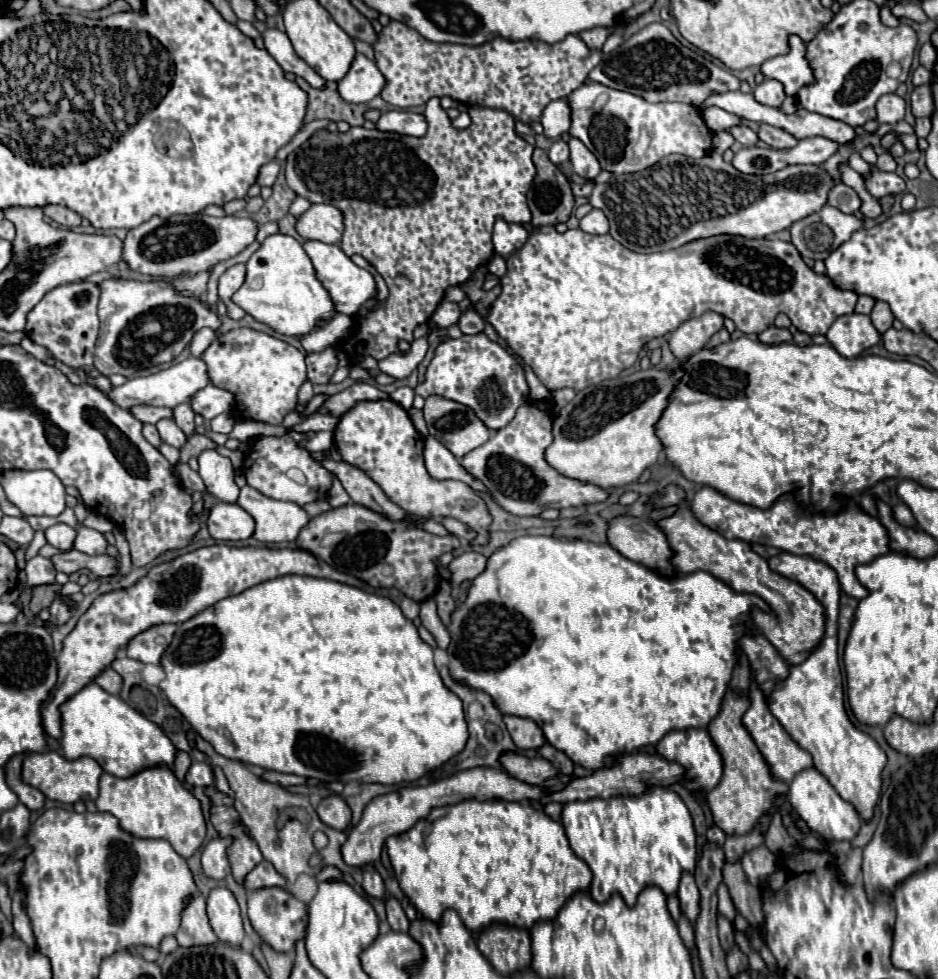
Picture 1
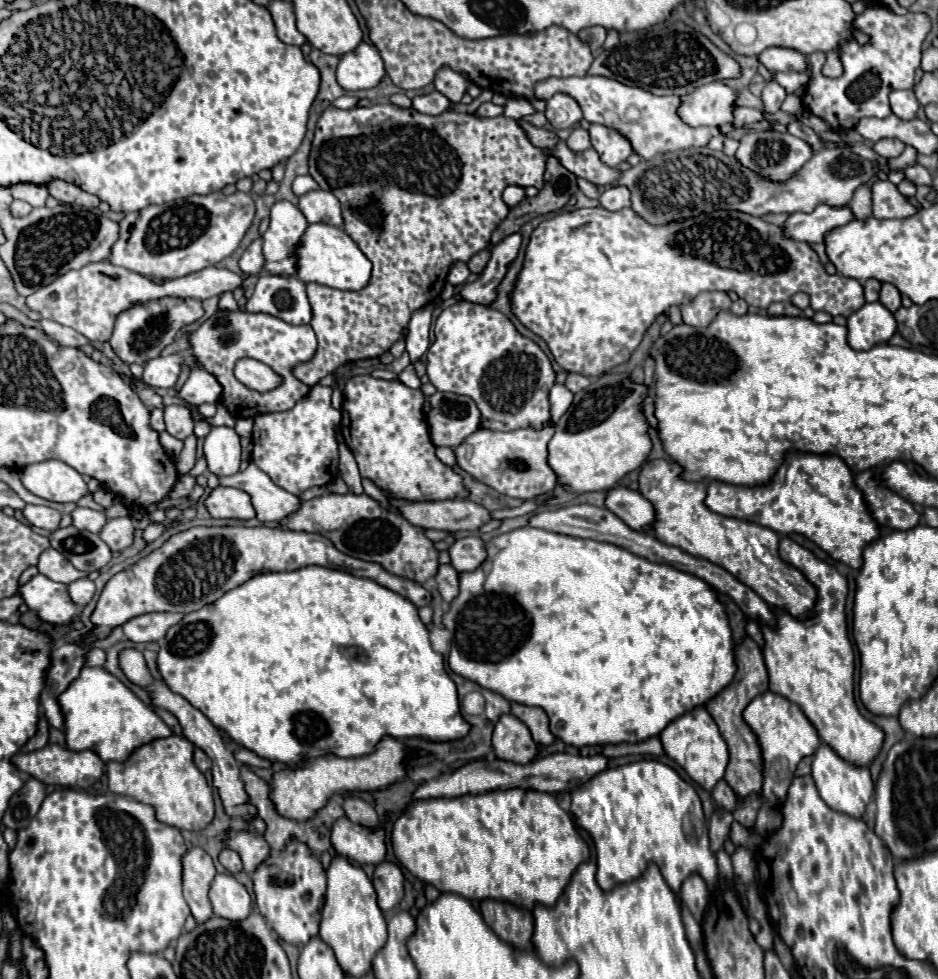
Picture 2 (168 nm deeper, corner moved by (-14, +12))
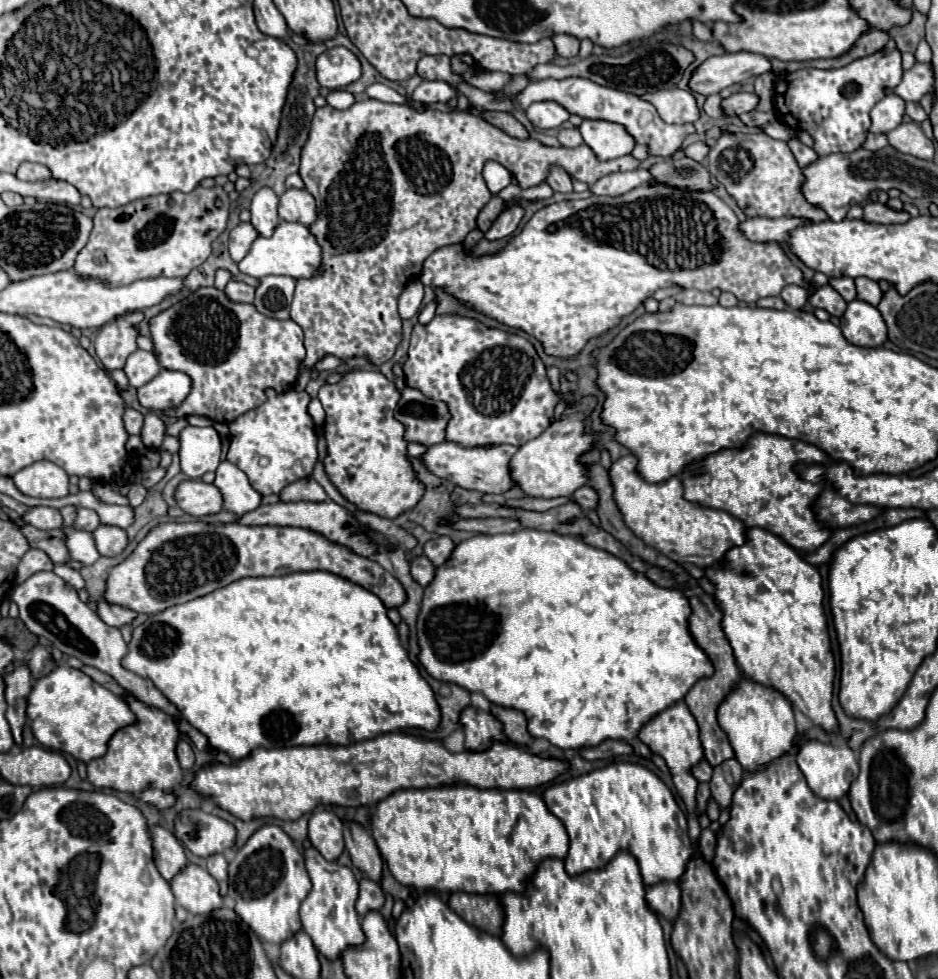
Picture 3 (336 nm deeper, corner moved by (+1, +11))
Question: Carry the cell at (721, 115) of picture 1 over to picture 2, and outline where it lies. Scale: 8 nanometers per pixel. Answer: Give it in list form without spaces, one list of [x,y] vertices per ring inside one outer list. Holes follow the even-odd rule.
[[[720,82],[698,86],[680,96],[678,116],[688,126],[724,126],[732,122],[736,92]]]

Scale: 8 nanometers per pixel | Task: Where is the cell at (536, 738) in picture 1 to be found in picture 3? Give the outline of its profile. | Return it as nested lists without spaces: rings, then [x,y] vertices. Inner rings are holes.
[[[491,705],[491,715],[495,715],[503,723],[503,733],[509,737],[509,741],[513,741],[521,747],[527,747],[533,743],[533,737],[527,731],[525,715],[521,715],[521,711]]]

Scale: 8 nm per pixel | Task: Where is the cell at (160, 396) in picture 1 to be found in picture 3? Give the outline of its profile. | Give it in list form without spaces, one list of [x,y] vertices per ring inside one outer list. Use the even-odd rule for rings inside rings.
[[[137,349],[135,353],[129,355],[127,365],[125,365],[123,371],[125,371],[127,377],[129,377],[129,385],[131,385],[131,387],[143,387],[143,385],[149,383],[155,375],[159,375],[161,365],[155,361],[155,355],[153,355],[153,353],[147,353],[147,351]]]

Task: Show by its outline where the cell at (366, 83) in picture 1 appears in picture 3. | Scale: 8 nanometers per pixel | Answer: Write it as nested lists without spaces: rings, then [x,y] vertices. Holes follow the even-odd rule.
[[[347,47],[327,49],[317,57],[317,79],[327,89],[341,89],[361,77],[361,63]]]

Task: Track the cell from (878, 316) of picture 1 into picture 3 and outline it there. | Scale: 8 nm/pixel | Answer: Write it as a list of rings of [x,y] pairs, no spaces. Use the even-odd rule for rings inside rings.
[[[857,277],[857,279],[855,279],[855,285],[857,285],[857,297],[859,297],[861,301],[871,303],[873,307],[879,305],[883,293],[881,293],[877,281],[871,281],[871,279],[865,279],[865,277]]]

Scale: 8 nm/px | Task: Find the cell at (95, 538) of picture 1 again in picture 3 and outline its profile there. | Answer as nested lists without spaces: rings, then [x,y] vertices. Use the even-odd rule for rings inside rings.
[[[99,525],[93,531],[95,547],[105,557],[115,557],[127,547],[127,533],[115,525]]]

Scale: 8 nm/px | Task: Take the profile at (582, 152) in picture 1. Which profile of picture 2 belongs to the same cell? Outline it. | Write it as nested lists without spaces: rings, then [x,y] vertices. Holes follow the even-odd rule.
[[[592,124],[588,132],[592,138],[592,146],[600,154],[600,160],[606,162],[608,166],[618,166],[632,154],[628,138],[624,138],[620,132],[602,124]]]

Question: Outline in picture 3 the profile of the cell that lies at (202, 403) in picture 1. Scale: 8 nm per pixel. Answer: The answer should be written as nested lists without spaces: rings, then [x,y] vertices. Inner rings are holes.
[[[161,371],[153,381],[139,387],[139,403],[151,411],[165,411],[179,407],[189,391],[191,391],[191,379],[183,371]]]

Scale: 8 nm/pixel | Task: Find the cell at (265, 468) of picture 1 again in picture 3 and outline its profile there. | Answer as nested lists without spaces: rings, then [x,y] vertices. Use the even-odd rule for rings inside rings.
[[[267,389],[265,395],[267,401],[261,407],[247,411],[229,423],[231,447],[227,461],[237,463],[261,495],[271,495],[281,493],[287,485],[311,475],[317,463],[317,437],[313,431],[313,419],[307,413],[311,401],[307,391],[289,389],[287,393],[277,393]],[[303,399],[307,399],[307,403]]]

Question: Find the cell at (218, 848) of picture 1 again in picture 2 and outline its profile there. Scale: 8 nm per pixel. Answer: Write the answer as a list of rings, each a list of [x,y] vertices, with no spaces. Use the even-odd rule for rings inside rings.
[[[224,848],[224,850],[220,852],[220,862],[222,862],[222,866],[224,866],[228,872],[232,872],[232,874],[238,874],[238,872],[244,870],[244,868],[242,868],[242,862],[240,862],[240,856],[238,856],[234,850]]]

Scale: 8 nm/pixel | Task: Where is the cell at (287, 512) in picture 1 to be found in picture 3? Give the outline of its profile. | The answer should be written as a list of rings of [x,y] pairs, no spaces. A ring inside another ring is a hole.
[[[223,461],[215,471],[215,487],[223,493],[223,507],[235,515],[245,515],[261,505],[261,493],[255,491],[247,475],[233,463]]]

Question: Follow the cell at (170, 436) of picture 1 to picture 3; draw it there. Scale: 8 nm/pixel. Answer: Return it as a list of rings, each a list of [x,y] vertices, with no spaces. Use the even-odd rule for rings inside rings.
[[[153,411],[147,413],[141,437],[143,437],[145,447],[149,447],[149,449],[151,447],[161,447],[161,443],[165,439],[165,421],[157,413],[153,413]]]

